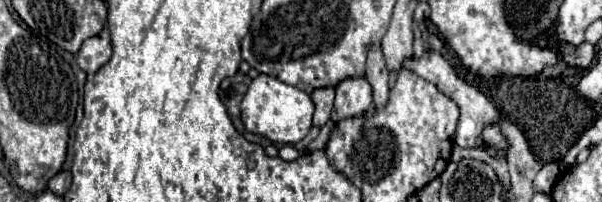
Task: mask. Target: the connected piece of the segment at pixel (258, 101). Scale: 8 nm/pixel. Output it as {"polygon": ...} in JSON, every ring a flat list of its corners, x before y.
{"polygon":[[257,75,251,81,249,91,241,101,241,119,247,131,265,135,273,143,281,143,281,145,299,143,309,133,313,111,315,111,315,105,305,91,293,85,287,85,271,75]]}

